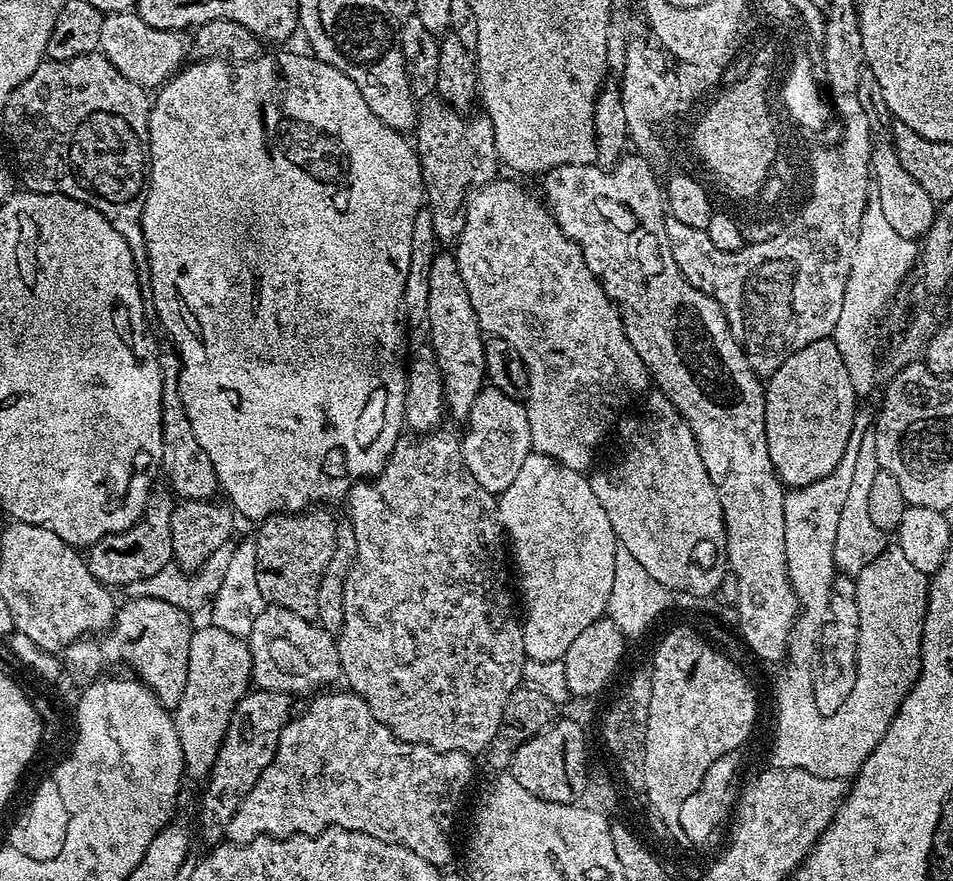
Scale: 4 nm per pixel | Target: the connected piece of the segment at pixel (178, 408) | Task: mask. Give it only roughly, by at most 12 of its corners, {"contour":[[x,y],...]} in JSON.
{"contour":[[179,387],[163,390],[162,458],[180,500],[221,491],[186,418]]}

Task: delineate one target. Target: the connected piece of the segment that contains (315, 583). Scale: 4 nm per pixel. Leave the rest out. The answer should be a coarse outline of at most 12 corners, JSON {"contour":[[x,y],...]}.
{"contour":[[328,510],[270,516],[254,532],[269,605],[306,620],[334,558]]}

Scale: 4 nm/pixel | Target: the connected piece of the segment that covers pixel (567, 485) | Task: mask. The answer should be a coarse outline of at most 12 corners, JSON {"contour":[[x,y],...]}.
{"contour":[[528,456],[496,514],[525,657],[607,610],[616,535],[585,473]]}

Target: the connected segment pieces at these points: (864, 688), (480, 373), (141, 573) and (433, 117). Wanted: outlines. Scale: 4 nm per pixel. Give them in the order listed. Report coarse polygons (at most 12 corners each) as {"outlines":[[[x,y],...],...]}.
{"outlines":[[[898,547],[854,577],[857,678],[834,723],[843,782],[920,675],[929,577]],[[455,255],[430,265],[426,336],[447,415],[486,386],[486,336]],[[171,491],[87,549],[90,574],[112,590],[173,563]],[[421,99],[414,147],[434,234],[455,245],[468,197],[501,171],[487,114]]]}

